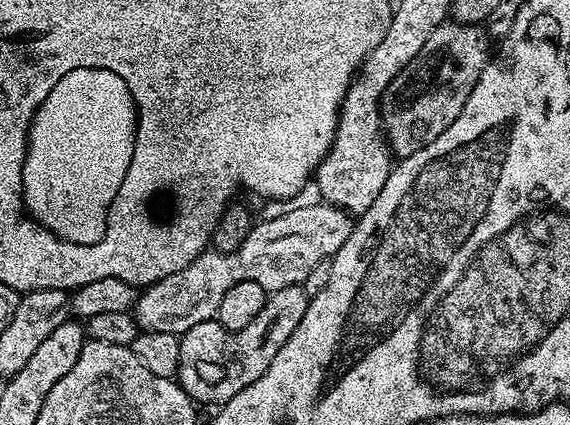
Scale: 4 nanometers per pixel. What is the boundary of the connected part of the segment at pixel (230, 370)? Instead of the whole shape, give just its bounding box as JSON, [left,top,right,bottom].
[179,285,309,405]

